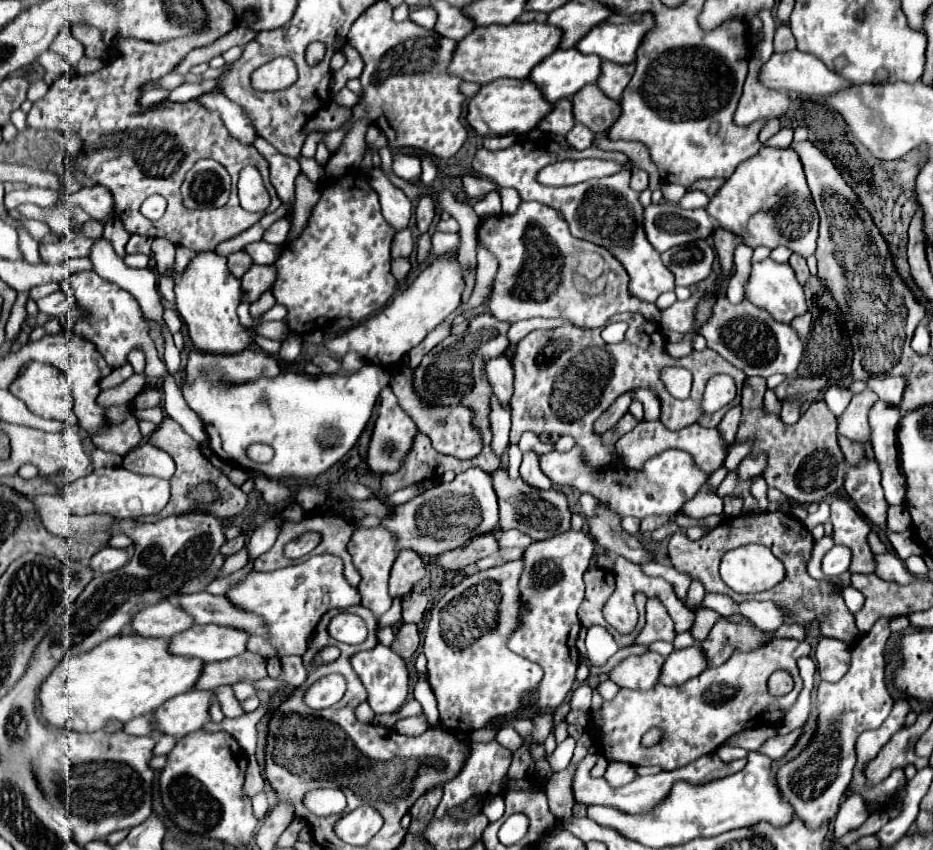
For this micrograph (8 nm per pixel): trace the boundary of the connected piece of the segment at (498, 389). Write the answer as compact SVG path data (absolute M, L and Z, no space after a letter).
M506 354L488 360L488 364L484 366L484 372L486 372L488 384L492 384L492 392L504 404L508 404L508 400L512 398L512 390L514 390L514 372L512 372L512 364L506 358Z

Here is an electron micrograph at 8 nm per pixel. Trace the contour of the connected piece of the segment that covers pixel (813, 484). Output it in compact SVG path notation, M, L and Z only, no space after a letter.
M764 378L744 380L740 402L742 416L736 432L736 442L746 442L748 438L754 438L750 454L758 456L760 452L764 452L768 456L768 468L762 472L768 486L780 490L800 506L822 502L826 496L842 488L844 474L848 470L848 464L844 462L844 456L836 440L834 414L826 408L822 400L816 400L800 416L798 422L788 426L776 414L764 410L764 388Z

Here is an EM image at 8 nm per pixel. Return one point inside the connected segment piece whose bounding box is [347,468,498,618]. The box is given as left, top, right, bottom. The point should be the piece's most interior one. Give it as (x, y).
(446, 517)

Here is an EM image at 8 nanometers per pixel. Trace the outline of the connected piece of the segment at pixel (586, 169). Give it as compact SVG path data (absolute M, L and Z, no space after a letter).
M564 160L538 172L538 182L546 186L570 186L592 178L604 178L620 172L622 164L606 160Z

